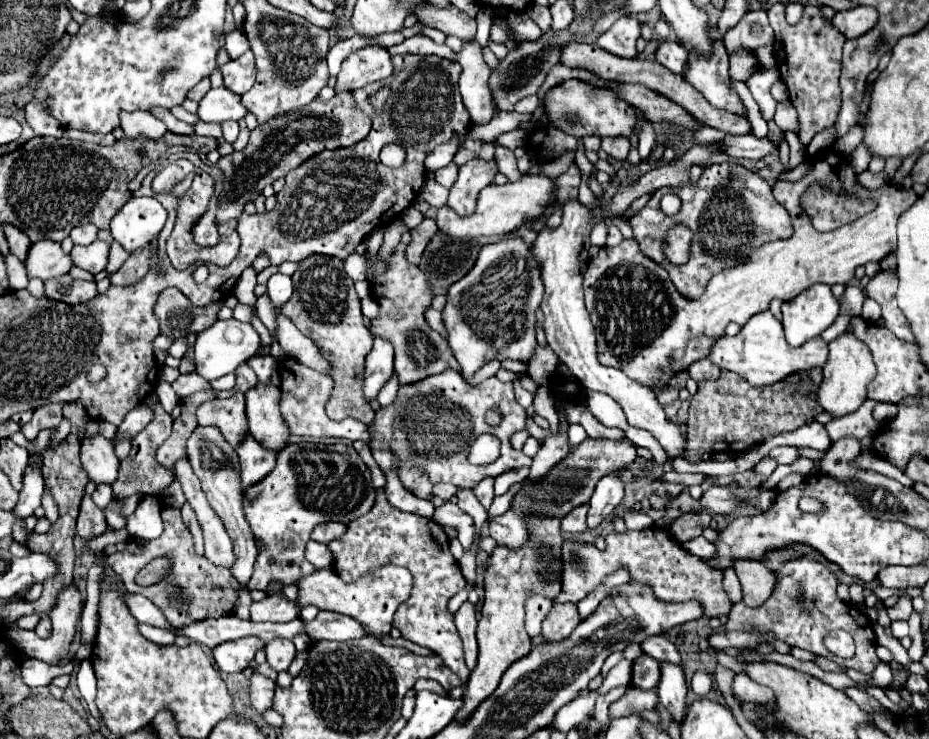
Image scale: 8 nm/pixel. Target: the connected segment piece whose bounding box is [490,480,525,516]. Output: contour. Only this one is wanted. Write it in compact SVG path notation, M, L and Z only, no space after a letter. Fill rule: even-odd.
M525 480L518 482L518 484L514 484L504 496L496 496L496 498L494 498L494 502L492 502L492 506L490 506L490 514L492 514L492 516L494 516L494 514L496 514L496 516L498 516L498 514L504 514L504 512L508 510L508 506L510 506L514 494L522 488L524 481Z

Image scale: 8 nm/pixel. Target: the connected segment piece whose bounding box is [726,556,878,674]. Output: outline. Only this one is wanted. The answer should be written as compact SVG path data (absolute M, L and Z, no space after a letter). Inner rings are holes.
M804 556L794 562L784 564L784 568L780 572L776 572L776 576L778 576L778 586L764 606L748 608L748 606L744 606L744 602L738 602L732 606L732 610L728 614L726 630L748 630L754 626L754 628L760 628L762 632L772 632L778 640L784 640L790 646L810 650L818 656L838 662L840 666L854 668L864 674L870 674L876 668L878 656L876 656L876 636L874 636L872 622L856 606L850 608L850 604L840 602L836 598L838 580L832 572L828 572L820 562ZM836 628L842 628L848 634L852 634L854 644L856 644L856 658L844 660L844 658L832 656L826 650L826 646L822 642L824 634L828 634L830 630L836 630Z

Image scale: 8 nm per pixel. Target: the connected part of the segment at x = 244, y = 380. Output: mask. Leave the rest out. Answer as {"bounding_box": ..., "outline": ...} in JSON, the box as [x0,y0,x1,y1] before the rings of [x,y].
{"bounding_box":[234,364,258,394],"outline":[[[242,364],[236,372],[238,372],[238,380],[236,380],[236,386],[234,386],[236,392],[246,394],[250,388],[254,388],[258,384],[258,378],[256,378],[254,370],[248,364]]]}

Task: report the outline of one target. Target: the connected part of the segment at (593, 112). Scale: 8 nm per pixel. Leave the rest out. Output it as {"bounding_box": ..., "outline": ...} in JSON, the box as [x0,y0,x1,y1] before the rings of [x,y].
{"bounding_box":[546,80,638,138],"outline":[[[568,80],[556,88],[552,88],[546,94],[546,112],[550,116],[550,126],[572,134],[576,138],[584,136],[626,136],[630,138],[636,132],[638,124],[638,112],[622,98],[614,96],[608,88],[598,88],[588,82],[580,80]]]}

